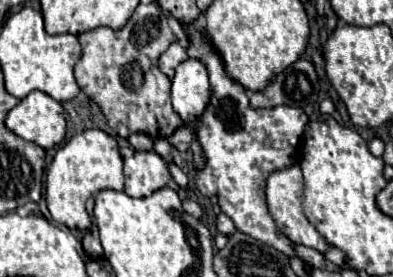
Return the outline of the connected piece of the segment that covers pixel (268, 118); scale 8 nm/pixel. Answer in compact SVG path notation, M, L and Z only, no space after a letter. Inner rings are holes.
M183 25L191 31L191 47L187 49L189 57L203 59L209 71L209 81L213 87L213 99L205 109L205 115L201 119L201 127L197 131L197 139L203 147L205 165L203 169L197 169L195 173L195 185L205 195L217 195L219 207L223 213L227 213L235 227L285 255L295 255L291 241L279 235L277 225L273 223L267 203L265 203L265 179L275 169L285 169L299 161L295 149L297 141L301 141L303 129L307 125L307 115L303 109L295 107L275 107L275 109L249 109L249 99L245 95L245 89L227 77L223 71L223 63L211 43L197 31L193 31L191 25Z

